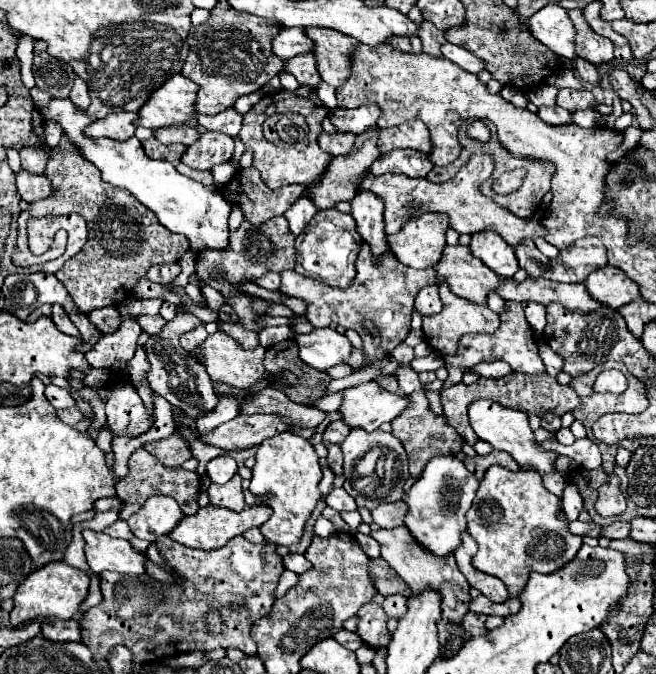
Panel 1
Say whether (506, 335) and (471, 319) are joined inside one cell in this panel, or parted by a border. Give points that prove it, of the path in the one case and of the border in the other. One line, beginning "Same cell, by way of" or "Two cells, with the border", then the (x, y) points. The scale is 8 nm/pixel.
Two cells, with the border (442, 355), (457, 354), (458, 341), (467, 334), (490, 334), (494, 333), (494, 331), (497, 331), (498, 327), (500, 326), (500, 316)

